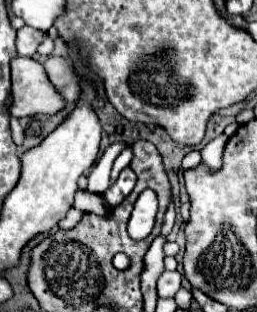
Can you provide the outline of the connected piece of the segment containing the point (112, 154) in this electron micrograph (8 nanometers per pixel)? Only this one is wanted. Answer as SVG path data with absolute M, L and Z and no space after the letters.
M114 143L114 145L110 145L110 147L104 151L102 159L98 161L98 165L94 165L92 173L88 175L88 187L86 187L88 193L104 195L104 191L108 189L108 183L110 183L112 163L114 163L114 159L120 155L122 149L124 149L124 143Z

